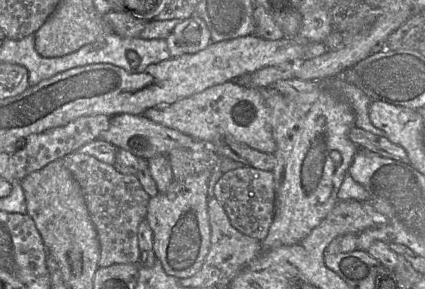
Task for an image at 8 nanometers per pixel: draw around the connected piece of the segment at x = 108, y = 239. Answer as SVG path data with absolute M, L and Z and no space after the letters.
M77 151L64 156L62 161L80 185L91 221L97 231L100 244L99 267L112 264L138 265L138 226L146 218L150 196L137 176L122 174L113 165Z

